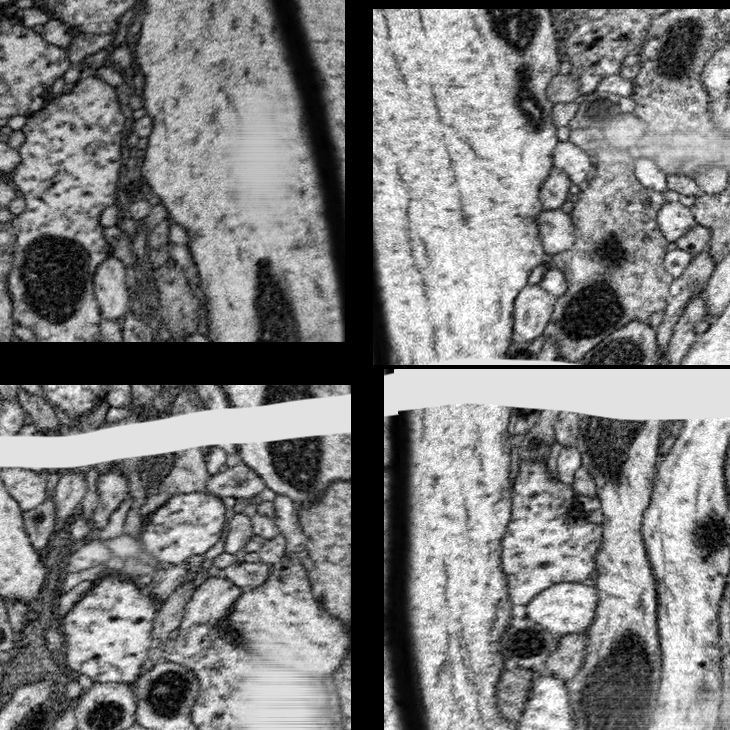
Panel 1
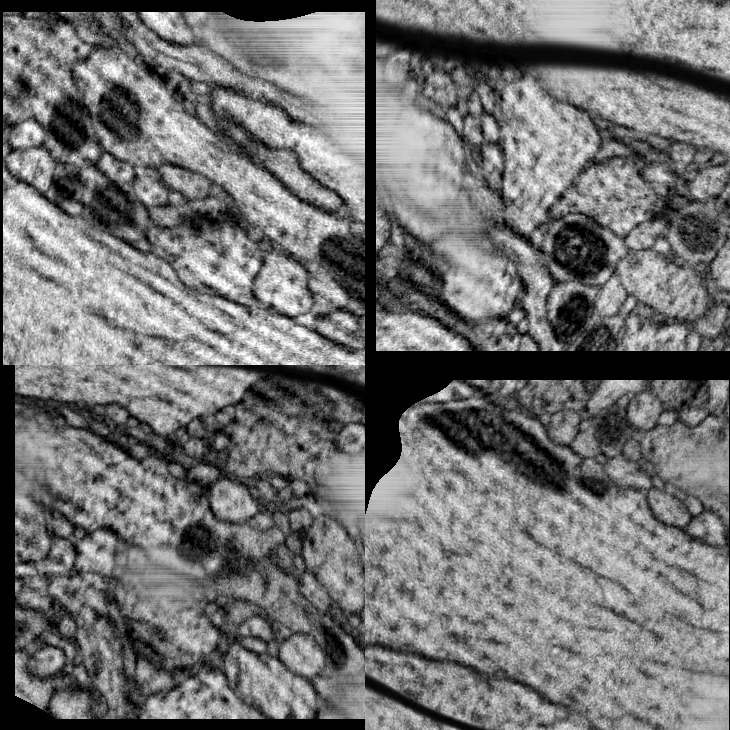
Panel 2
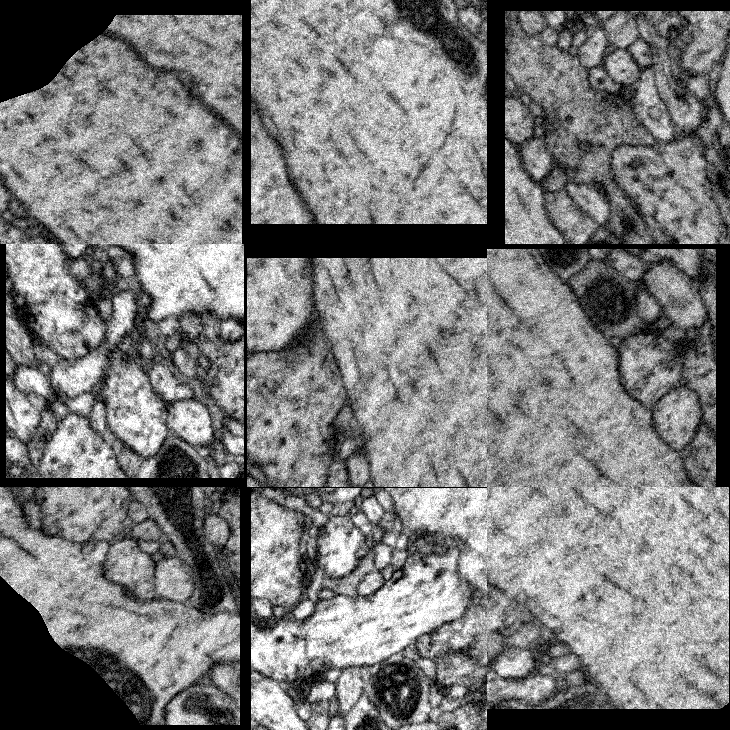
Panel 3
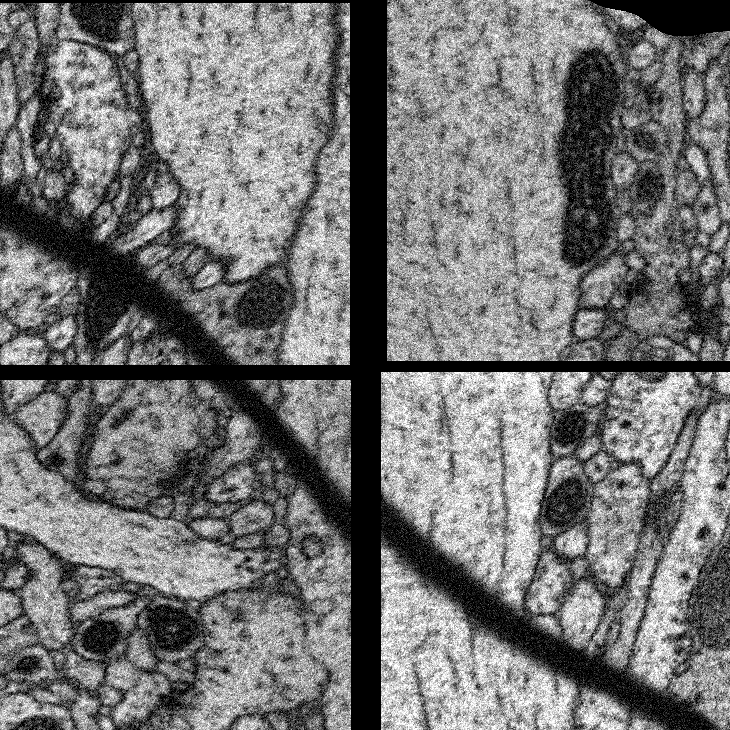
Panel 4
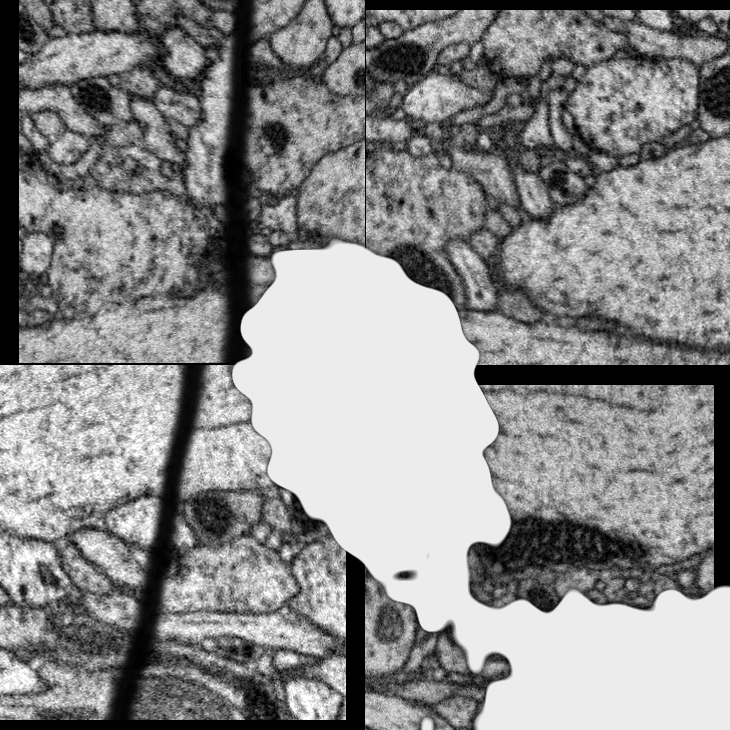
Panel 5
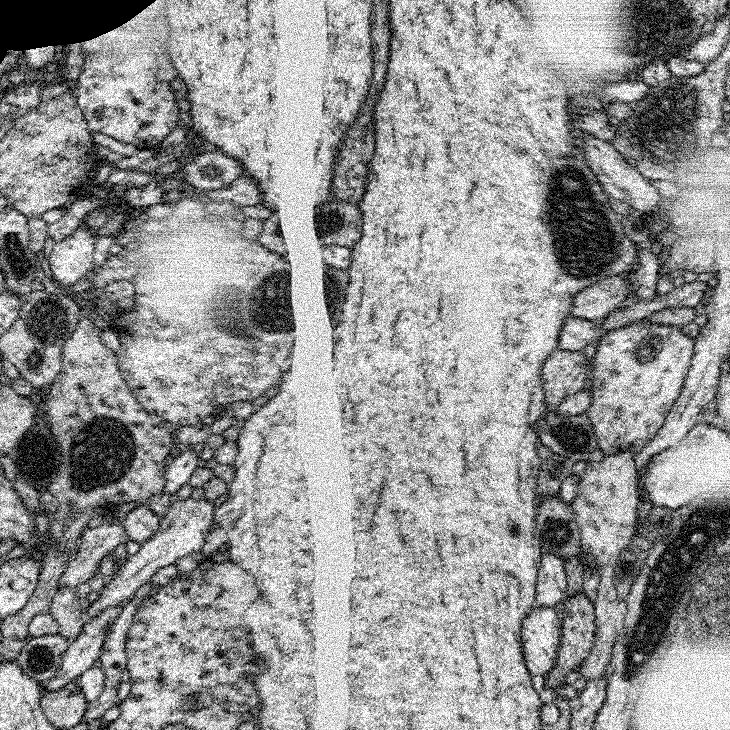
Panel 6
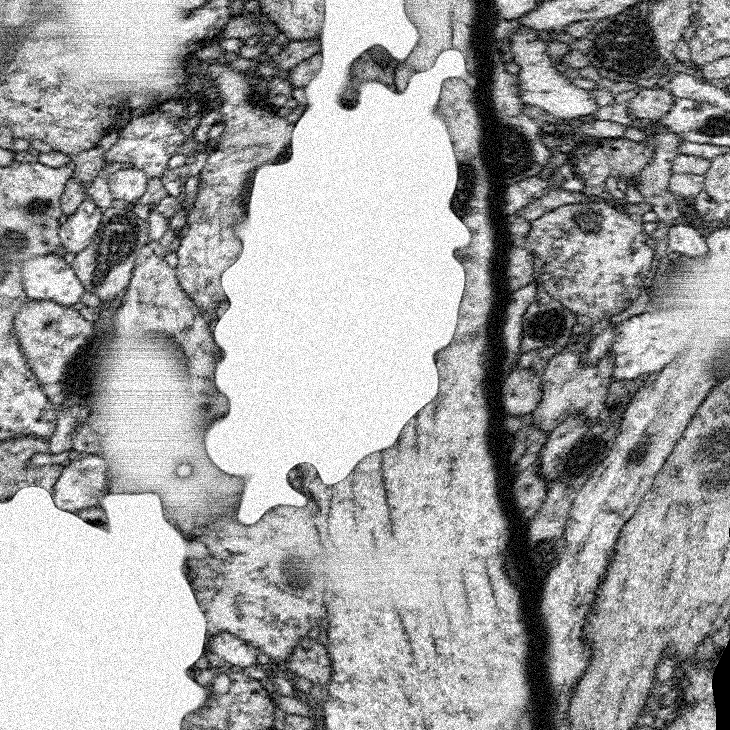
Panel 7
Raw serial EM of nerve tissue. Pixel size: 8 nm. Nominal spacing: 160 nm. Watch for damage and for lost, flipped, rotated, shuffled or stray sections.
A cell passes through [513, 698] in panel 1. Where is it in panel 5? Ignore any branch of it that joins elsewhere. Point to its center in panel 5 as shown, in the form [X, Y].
[130, 569]

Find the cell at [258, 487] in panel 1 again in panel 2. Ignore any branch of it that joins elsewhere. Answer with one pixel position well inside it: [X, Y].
[397, 66]

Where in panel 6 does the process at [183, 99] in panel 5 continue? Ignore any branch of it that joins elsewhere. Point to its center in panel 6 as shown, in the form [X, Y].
[94, 544]

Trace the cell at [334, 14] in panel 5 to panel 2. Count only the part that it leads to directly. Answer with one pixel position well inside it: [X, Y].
[291, 702]

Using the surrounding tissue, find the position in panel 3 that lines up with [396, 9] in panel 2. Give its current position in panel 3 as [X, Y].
[421, 393]

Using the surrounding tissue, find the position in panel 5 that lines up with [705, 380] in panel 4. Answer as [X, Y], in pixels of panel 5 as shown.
[373, 691]

